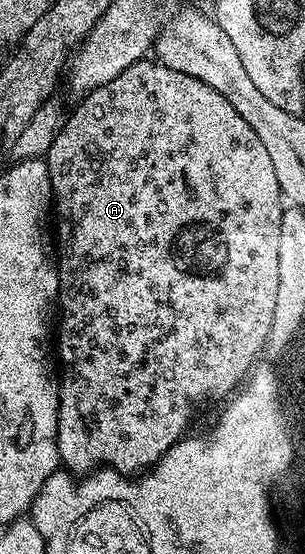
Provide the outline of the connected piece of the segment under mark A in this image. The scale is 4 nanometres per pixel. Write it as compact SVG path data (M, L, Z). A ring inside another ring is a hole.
M144 60L125 68L125 72L121 72L121 76L109 80L109 84L97 87L80 102L83 103L72 114L70 111L66 115L59 134L53 140L52 146L45 155L45 161L49 168L49 180L51 181L53 214L54 217L55 214L59 217L59 234L57 230L57 265L59 268L57 358L61 363L61 377L59 378L57 448L59 449L60 463L72 475L86 476L100 468L106 468L117 470L119 473L128 476L135 476L140 472L150 470L155 463L159 462L177 445L188 433L187 425L190 424L191 417L202 406L207 406L210 402L220 401L219 403L222 403L224 400L230 399L244 385L245 379L250 375L256 363L260 361L259 353L264 353L269 328L273 324L273 307L277 305L277 280L279 279L277 276L277 255L280 248L281 218L285 209L285 199L277 184L277 171L273 169L273 163L269 161L269 152L265 152L261 140L257 140L257 132L253 132L253 128L249 128L249 124L245 124L245 120L241 120L241 116L237 116L237 108L233 108L233 104L229 104L229 100L225 100L225 96L221 96L221 92L209 88L209 84L205 84L193 76L185 76L185 72L177 72L158 60Z

